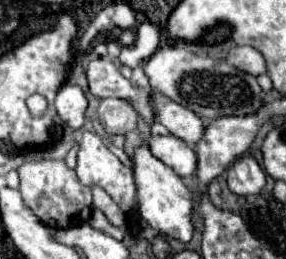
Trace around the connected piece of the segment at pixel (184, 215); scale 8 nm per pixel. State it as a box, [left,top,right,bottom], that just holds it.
[134,145,192,241]

